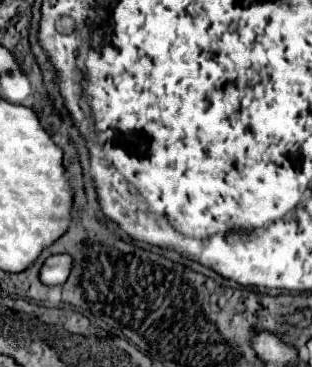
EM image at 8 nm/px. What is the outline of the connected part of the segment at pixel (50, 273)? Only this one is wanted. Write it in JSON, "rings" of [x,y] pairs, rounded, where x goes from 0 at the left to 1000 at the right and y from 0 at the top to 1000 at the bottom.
{"rings":[[[189,692],[189,698],[163,698],[151,703],[138,736],[131,736],[131,768],[138,774],[208,774],[208,763],[221,757],[234,725],[234,703]]]}

